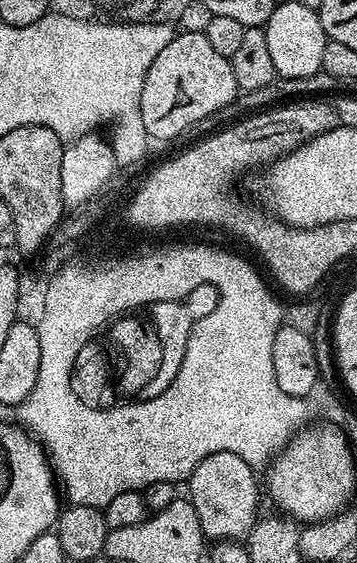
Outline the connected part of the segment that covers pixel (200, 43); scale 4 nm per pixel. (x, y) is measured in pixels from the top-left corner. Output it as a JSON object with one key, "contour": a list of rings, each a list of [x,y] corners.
{"contour":[[[179,31],[156,54],[156,62],[148,66],[148,74],[144,78],[144,90],[140,90],[140,114],[144,118],[147,137],[158,140],[170,140],[173,136],[181,137],[193,123],[208,118],[214,112],[228,107],[239,95],[236,86],[236,74],[232,74],[232,66],[229,59],[222,56],[211,46],[206,37],[205,31],[182,32]]]}

